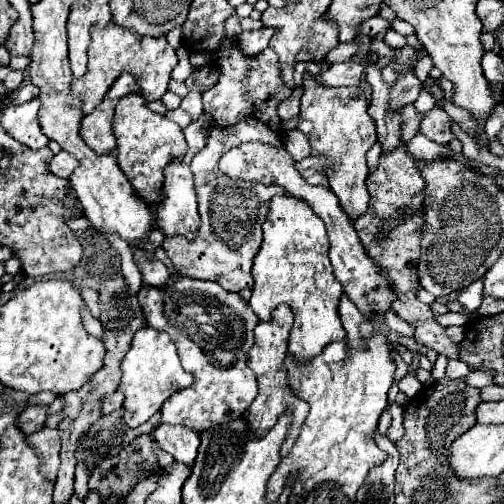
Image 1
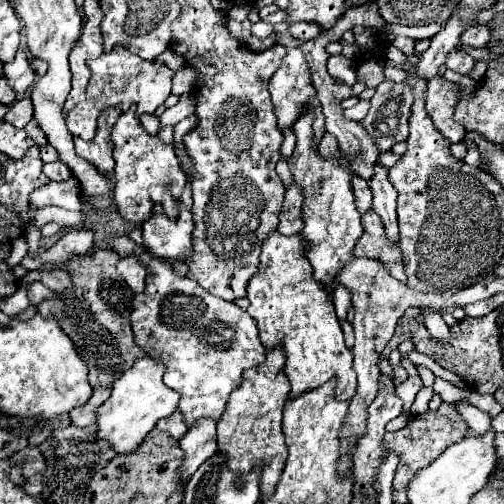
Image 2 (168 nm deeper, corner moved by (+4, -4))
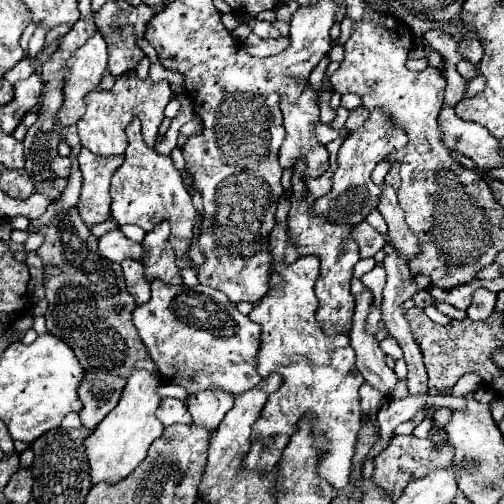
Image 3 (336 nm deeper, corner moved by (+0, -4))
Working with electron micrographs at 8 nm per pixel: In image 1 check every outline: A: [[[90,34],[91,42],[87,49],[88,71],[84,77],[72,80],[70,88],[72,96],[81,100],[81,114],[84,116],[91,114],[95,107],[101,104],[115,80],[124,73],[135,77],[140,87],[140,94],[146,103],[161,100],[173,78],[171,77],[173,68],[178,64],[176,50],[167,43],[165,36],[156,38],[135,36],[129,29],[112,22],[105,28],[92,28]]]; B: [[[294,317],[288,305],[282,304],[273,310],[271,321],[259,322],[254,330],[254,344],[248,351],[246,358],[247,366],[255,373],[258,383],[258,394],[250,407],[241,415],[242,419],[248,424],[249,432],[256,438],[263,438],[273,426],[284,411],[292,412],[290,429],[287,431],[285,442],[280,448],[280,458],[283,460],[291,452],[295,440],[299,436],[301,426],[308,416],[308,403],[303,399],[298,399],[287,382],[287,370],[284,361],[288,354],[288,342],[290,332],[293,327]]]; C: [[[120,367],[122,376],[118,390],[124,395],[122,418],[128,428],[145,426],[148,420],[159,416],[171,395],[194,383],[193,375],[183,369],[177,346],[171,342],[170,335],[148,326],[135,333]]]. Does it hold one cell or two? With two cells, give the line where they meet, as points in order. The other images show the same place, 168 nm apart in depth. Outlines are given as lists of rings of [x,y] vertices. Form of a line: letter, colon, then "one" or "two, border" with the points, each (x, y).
A: one
B: one
C: one

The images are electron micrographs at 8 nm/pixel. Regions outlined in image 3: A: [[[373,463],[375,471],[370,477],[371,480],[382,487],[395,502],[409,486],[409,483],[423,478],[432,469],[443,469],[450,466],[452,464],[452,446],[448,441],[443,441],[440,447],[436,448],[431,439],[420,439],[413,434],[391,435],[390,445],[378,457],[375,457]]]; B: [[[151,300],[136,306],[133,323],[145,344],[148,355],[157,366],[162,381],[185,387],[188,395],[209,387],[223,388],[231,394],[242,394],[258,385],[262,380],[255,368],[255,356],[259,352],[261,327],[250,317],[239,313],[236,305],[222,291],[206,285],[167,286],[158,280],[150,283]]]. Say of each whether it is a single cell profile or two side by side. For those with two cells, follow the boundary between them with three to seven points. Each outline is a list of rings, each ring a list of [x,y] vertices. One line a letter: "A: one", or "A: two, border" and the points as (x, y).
A: one
B: one

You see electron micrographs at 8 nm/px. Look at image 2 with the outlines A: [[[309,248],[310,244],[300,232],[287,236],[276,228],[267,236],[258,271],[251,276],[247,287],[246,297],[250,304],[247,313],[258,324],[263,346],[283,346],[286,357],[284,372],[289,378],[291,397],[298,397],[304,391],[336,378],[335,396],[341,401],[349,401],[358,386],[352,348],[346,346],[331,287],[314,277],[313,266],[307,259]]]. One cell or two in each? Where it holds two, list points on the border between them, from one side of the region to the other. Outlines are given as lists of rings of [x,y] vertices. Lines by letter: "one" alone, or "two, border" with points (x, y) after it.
A: one

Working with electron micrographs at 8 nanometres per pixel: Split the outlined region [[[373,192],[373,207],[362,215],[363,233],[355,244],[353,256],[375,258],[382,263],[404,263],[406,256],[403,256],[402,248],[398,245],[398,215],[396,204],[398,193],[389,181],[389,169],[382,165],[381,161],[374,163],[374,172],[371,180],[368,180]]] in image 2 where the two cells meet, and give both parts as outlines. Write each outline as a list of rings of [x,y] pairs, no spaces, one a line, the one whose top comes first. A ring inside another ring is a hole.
[[[381,161],[374,163],[374,172],[371,180],[368,180],[373,192],[372,209],[382,218],[390,240],[399,242],[398,215],[396,204],[398,193],[389,181],[389,169],[382,165]]]
[[[372,208],[362,215],[363,233],[355,244],[353,256],[375,258],[382,263],[404,263],[402,248],[387,236],[383,220]]]

